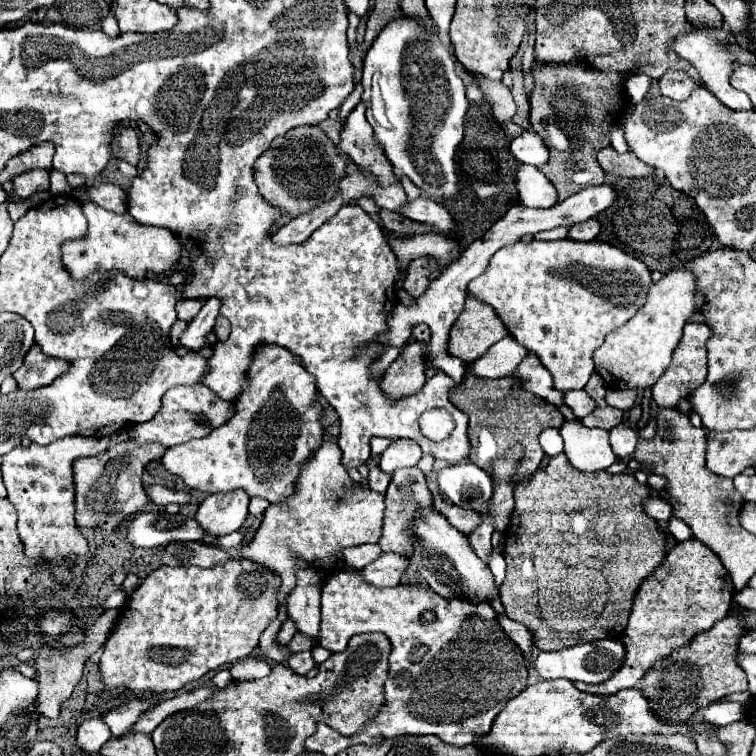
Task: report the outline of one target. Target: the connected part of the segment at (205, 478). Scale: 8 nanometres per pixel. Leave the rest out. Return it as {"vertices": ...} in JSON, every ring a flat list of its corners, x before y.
{"vertices":[[274,344,256,346,246,376,248,384,242,390,240,398,236,398,234,416,220,428,214,428,206,438,190,440,186,444,168,448,166,454,162,456,162,464,168,472,180,476,192,490,214,494,240,488,250,498,258,496,266,498,270,504,282,504,294,494,296,478,302,466,322,444,324,410,316,400,316,378,310,372,306,372,304,364,294,354,290,354,290,350]]}

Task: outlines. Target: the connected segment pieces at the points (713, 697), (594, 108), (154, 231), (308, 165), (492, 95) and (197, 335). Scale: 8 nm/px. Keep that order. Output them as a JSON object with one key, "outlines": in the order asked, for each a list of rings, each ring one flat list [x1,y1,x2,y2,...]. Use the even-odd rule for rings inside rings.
{"outlines":[[[728,614,718,620,708,632,698,632,688,646,678,648,668,658,656,662,644,676,644,694,650,700,654,712,662,720,686,722,690,720,698,708,708,706,710,702,720,700,722,696,734,692,746,692,746,672,736,664,736,648,738,640,744,634,744,622,740,614]],[[538,60,532,66,532,76,534,76,534,88,530,94,532,130,544,136,544,132,548,130,548,124,554,122,568,136,572,146,572,150,568,152,550,150,548,164,540,168,540,172,556,186,558,200,566,200,568,196,588,188,590,184,592,186,602,184,606,176,596,160,596,154,598,150,610,144,610,130,614,128,616,120,620,120,630,108,630,100,624,88,628,76,602,74,602,72,590,70,586,62,542,64],[568,116,570,116,570,122,568,122]],[[84,202,82,210,84,216,88,218,86,236,78,240,66,240,62,244,62,264,72,278,84,280,94,272,102,272,102,274,122,272,138,280,176,270,176,262,180,258,182,246,172,230,140,224,128,212,116,214,100,208,94,202]],[[298,126,282,138,274,138,274,144,254,162,254,180,270,206,290,218,298,218,338,194,340,178,346,176,346,164,334,142,318,126]],[[478,76,476,82,482,88,488,102,492,104,496,122,500,122,500,126,510,124,512,116,516,114,516,104,512,100,510,90,500,80,490,80,490,78,484,78,484,76]],[[208,298,202,306,202,310,198,312,198,316,188,324,186,332,182,334,182,340,180,344,190,348,190,350,200,350,206,342,206,334,214,328,214,322,216,322,216,316,218,316,218,310,220,310,220,304,222,300,220,298]]]}

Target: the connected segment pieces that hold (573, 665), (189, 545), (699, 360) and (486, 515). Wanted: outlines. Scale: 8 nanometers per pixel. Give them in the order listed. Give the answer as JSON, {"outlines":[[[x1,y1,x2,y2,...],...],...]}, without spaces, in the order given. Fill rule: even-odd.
{"outlines":[[[598,640,592,644,570,646,570,648,558,650,558,652,540,652,538,658,534,660,534,666,544,680,566,678,572,682,580,680,586,684,600,684,600,682,606,682,608,678,612,678,612,674,624,662,624,656,626,656,626,650,620,640]],[[170,542,162,550,162,562,168,566,200,566,210,568,214,564,226,562,230,556,218,548,204,542]],[[688,322,684,326,684,336,674,350,672,364,668,370,660,376,660,380,652,386,652,402,656,408,676,408,678,400,688,398,704,380,706,380,706,342,710,338,712,330,706,324]],[[484,508,480,512,482,516,482,522,478,528,474,528,470,534,468,534,468,542,470,542,470,548,476,552,476,556,488,564,488,554,492,552,492,546,490,546,490,538,492,538,492,532,494,532,494,522,490,522,490,508]]]}

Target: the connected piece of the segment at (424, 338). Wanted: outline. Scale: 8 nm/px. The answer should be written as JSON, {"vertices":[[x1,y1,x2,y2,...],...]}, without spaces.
{"vertices":[[418,324,418,326,414,326,414,330,412,330,412,338,414,338,414,340,418,340,418,342,422,342,422,344,424,344,424,352,428,352,430,330,428,330,428,326,426,326,426,324]]}

